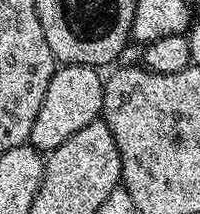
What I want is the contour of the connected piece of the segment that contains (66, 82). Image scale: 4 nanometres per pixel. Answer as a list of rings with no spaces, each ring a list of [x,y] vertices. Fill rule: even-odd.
[[[61,64],[50,79],[50,87],[46,87],[46,95],[42,95],[42,107],[38,107],[38,115],[34,118],[34,127],[30,127],[28,141],[45,155],[62,147],[70,135],[82,131],[86,123],[101,116],[103,98],[104,77],[97,66]]]

